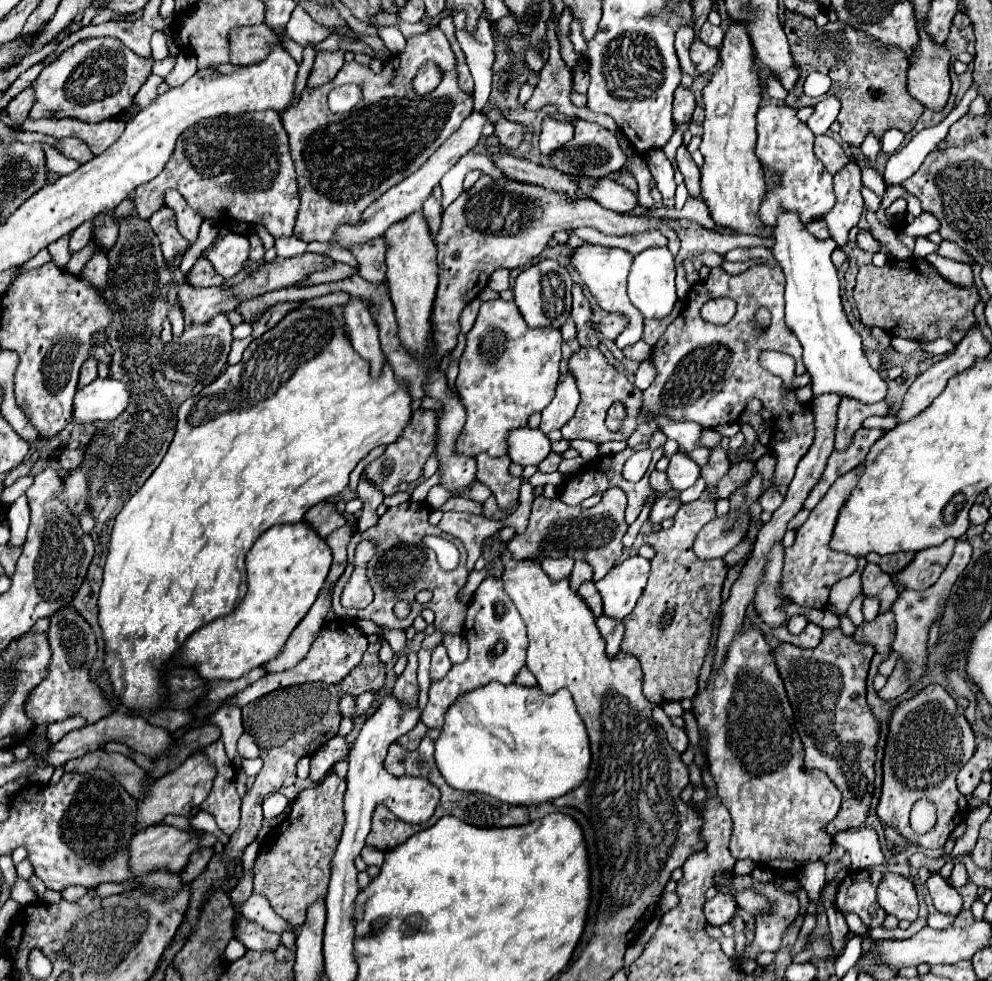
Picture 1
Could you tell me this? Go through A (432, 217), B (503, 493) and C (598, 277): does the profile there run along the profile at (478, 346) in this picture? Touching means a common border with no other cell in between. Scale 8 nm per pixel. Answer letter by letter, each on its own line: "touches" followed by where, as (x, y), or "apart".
A: apart
B: touches (490, 455)
C: apart

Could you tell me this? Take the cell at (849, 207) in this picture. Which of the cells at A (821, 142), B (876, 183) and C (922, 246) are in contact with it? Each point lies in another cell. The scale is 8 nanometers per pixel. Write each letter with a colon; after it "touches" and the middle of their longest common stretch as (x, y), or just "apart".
A: touches (841, 168)
B: touches (861, 175)
C: apart

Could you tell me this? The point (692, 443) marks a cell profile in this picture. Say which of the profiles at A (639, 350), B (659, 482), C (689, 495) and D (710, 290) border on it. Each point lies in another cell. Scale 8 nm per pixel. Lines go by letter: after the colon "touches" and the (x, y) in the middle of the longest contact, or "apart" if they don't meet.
A: apart
B: apart
C: apart
D: touches (680, 420)

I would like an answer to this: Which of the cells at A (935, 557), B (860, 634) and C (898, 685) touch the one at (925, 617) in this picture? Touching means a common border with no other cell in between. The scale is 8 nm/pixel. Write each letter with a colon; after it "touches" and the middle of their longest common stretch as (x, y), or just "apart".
A: touches (940, 574)
B: touches (895, 628)
C: touches (907, 672)

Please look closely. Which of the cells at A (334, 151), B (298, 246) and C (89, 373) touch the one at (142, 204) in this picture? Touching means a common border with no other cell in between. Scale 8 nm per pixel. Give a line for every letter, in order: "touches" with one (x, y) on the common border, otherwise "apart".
A: touches (294, 169)
B: touches (284, 236)
C: apart

